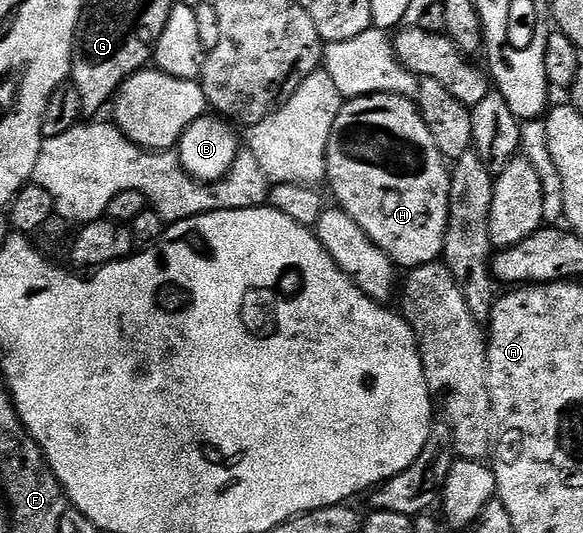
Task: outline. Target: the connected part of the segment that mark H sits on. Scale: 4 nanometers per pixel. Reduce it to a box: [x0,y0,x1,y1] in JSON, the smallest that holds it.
[325,93,450,270]

